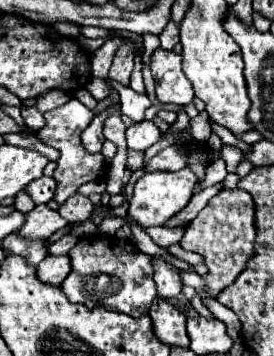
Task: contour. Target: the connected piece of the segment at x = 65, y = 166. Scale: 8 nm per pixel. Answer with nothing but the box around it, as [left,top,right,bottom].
[36,99,106,205]

